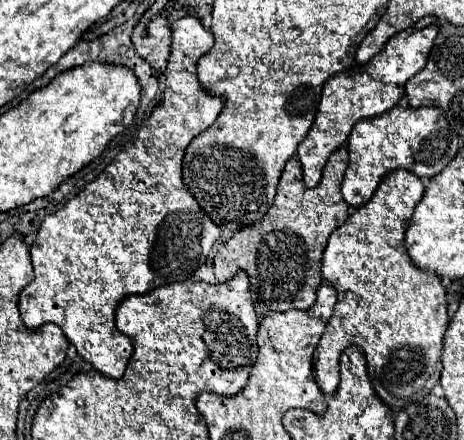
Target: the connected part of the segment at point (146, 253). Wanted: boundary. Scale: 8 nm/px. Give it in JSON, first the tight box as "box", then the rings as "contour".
{"box":[18,17,222,379],"contour":[[[182,17],[172,27],[172,51],[166,71],[166,89],[162,101],[154,107],[144,127],[138,131],[116,159],[90,181],[74,199],[60,211],[48,215],[40,229],[36,243],[30,247],[34,265],[34,281],[22,289],[18,309],[26,329],[34,331],[46,323],[62,329],[68,341],[78,349],[78,355],[88,361],[98,373],[120,379],[132,357],[132,341],[114,331],[114,313],[128,295],[148,293],[160,283],[186,281],[204,261],[220,239],[220,229],[200,209],[182,181],[182,157],[194,137],[208,129],[222,111],[222,99],[208,95],[196,77],[196,63],[214,45],[214,37],[196,17]]]}

